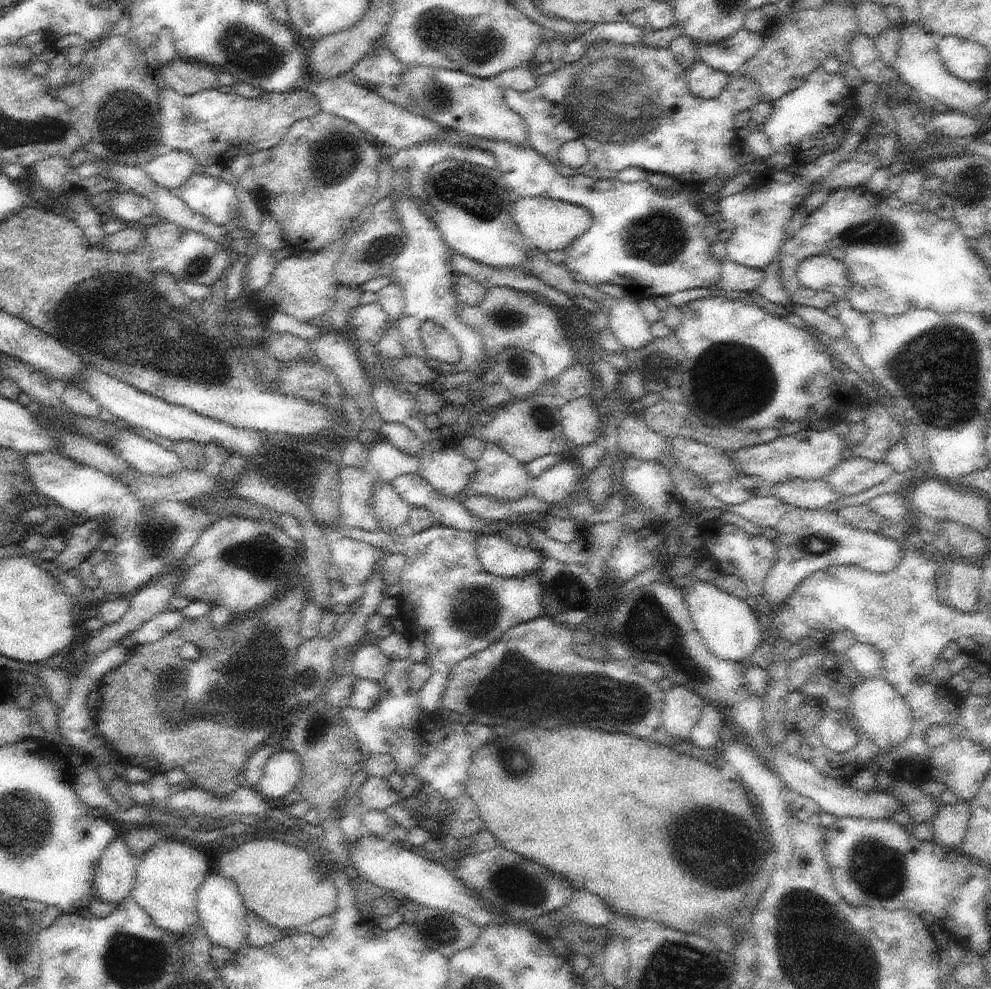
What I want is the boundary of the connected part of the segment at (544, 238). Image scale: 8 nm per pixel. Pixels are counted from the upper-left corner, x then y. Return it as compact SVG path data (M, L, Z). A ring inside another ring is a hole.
M513 198L511 200L511 220L523 234L525 242L541 252L557 252L569 248L579 236L583 236L591 228L591 212L583 206L553 200L553 198Z

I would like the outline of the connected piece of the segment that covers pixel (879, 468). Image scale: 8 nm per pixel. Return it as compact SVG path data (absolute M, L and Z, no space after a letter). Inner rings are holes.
M851 456L841 460L839 466L821 480L825 480L839 496L849 498L851 494L859 494L879 482L887 482L893 472L895 470L887 462L871 462Z

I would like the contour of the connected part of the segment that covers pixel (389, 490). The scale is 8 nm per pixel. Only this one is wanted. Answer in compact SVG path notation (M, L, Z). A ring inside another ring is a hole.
M377 484L373 490L373 510L379 522L379 530L397 532L407 526L411 504L407 504L393 488L393 484Z

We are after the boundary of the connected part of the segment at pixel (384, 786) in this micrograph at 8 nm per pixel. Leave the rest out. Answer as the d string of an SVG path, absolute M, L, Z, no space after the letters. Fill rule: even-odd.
M367 778L367 782L363 782L363 786L359 788L359 798L361 804L365 808L365 812L369 810L387 810L391 806L395 806L397 802L401 802L401 794L397 790L391 790L391 786L387 784L385 778Z

